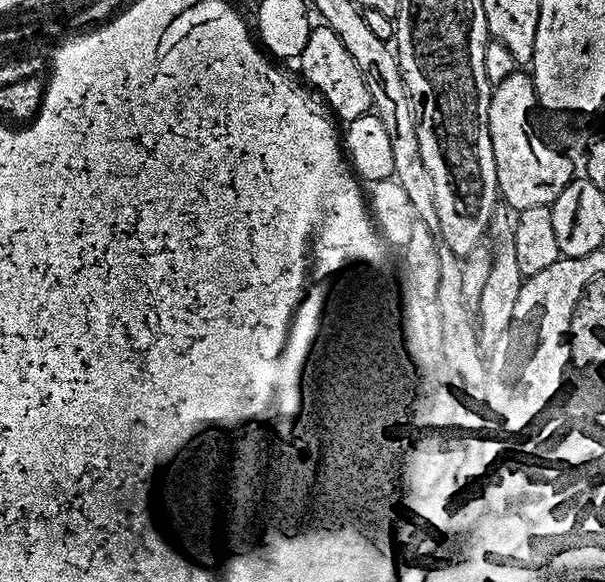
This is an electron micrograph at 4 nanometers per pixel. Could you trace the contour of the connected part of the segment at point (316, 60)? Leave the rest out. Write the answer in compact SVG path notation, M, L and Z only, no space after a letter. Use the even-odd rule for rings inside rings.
M327 26L313 27L311 34L306 38L306 46L298 57L298 64L301 74L309 80L307 83L319 93L323 103L331 109L337 121L347 122L359 116L369 115L372 95L370 90L366 90L362 70L358 70L358 62L350 58L346 46L342 46L342 38L338 38L334 30L330 30Z

